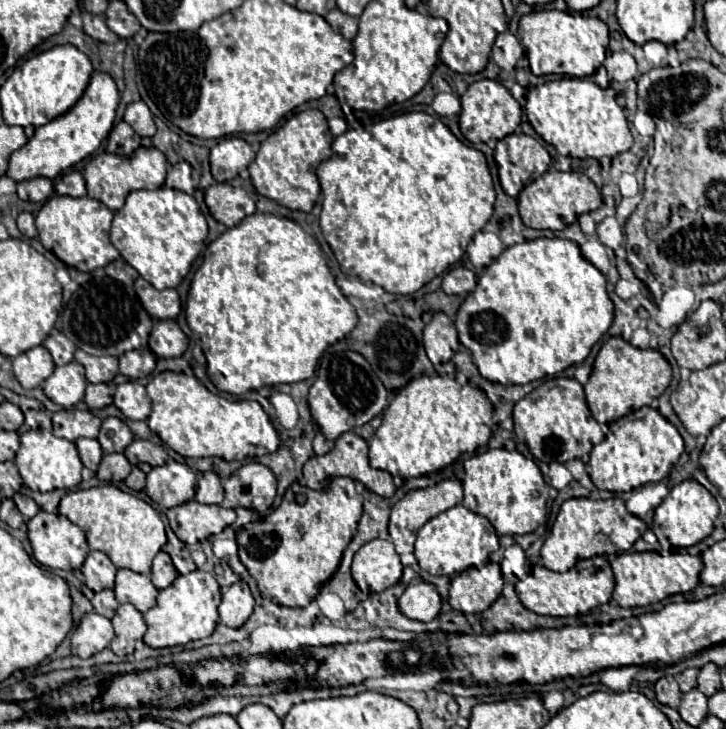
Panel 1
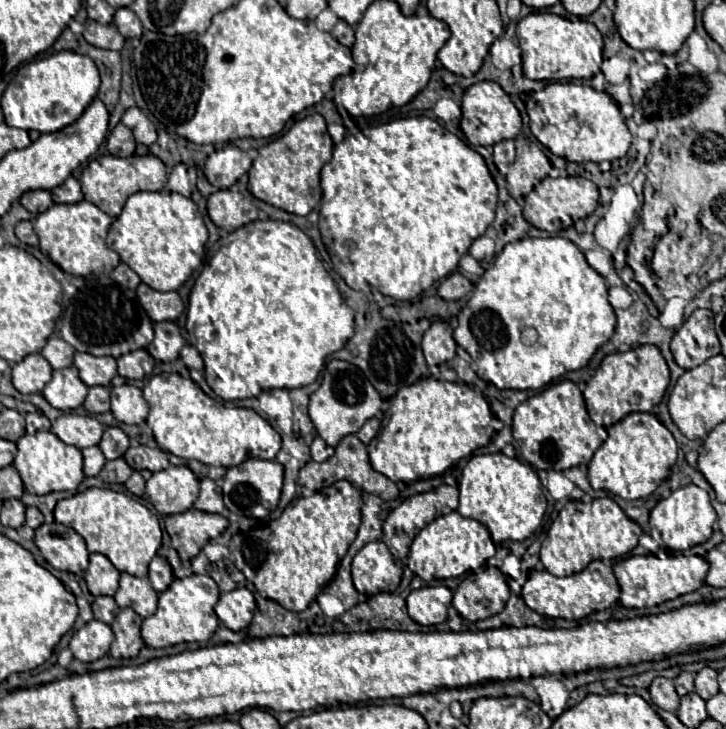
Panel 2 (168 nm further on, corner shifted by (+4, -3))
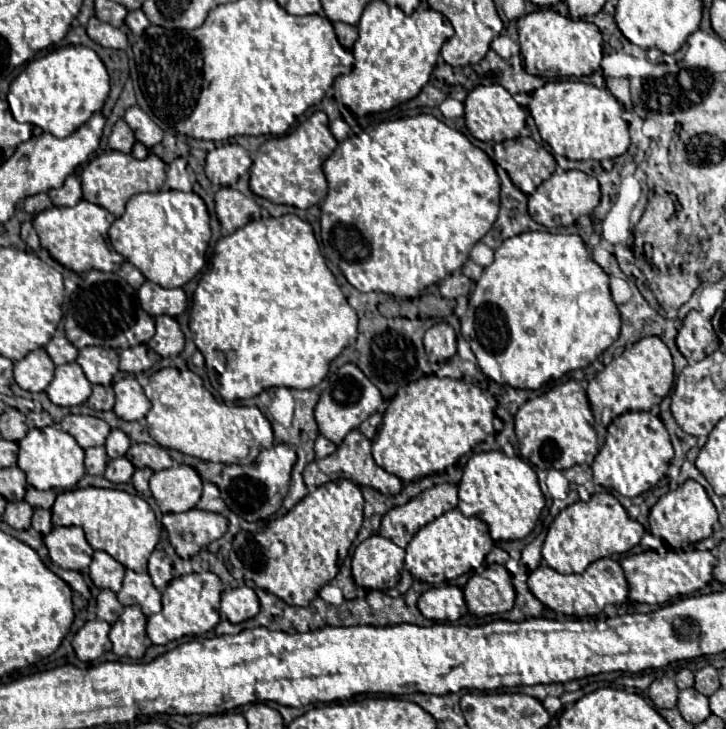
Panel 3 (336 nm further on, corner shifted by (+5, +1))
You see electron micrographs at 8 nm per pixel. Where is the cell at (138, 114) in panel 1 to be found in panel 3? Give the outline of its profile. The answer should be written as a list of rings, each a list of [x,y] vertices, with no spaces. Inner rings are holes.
[[[131,106],[123,120],[133,128],[135,132],[135,138],[145,144],[147,148],[153,148],[155,144],[159,144],[163,140],[163,130],[139,108],[139,106]]]

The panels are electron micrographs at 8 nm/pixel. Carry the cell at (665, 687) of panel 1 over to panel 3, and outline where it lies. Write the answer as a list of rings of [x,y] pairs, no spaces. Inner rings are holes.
[[[663,676],[653,680],[653,684],[649,686],[649,698],[657,708],[675,708],[679,698],[679,688],[675,686],[673,678]]]

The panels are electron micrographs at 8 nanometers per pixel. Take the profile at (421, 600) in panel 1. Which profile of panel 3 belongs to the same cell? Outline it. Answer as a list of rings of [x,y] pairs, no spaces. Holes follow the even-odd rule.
[[[441,586],[431,588],[421,596],[419,610],[425,618],[435,618],[435,622],[455,622],[467,614],[467,604],[461,588]]]

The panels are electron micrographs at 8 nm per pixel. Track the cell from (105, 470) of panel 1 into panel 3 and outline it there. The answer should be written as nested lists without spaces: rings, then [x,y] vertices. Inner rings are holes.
[[[121,456],[121,458],[115,458],[115,460],[111,460],[111,462],[107,464],[105,478],[107,478],[109,482],[123,484],[123,482],[129,482],[129,480],[131,480],[133,472],[135,472],[135,466],[133,466],[125,456]]]

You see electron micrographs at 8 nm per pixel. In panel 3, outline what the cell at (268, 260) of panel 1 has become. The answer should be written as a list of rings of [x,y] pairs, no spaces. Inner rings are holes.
[[[285,214],[281,218],[261,218],[261,220],[253,220],[249,224],[245,224],[243,228],[239,228],[237,232],[223,236],[217,246],[215,246],[215,258],[211,262],[211,268],[201,276],[199,286],[195,290],[193,296],[193,306],[191,306],[191,320],[189,320],[189,328],[193,332],[193,340],[195,346],[201,350],[205,358],[206,371],[211,382],[211,386],[223,396],[225,402],[229,400],[243,400],[243,398],[253,398],[257,396],[261,390],[273,388],[273,386],[285,386],[285,388],[313,388],[317,386],[329,372],[329,364],[343,352],[345,346],[353,344],[357,340],[357,312],[349,306],[347,298],[343,296],[341,288],[335,282],[335,276],[331,274],[331,270],[325,264],[325,258],[319,250],[317,240],[313,238],[313,228],[309,226],[309,222],[301,220],[295,214]]]

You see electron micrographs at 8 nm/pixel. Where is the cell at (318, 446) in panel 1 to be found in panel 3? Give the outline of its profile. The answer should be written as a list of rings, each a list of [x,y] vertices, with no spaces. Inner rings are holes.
[[[319,436],[315,440],[315,452],[317,452],[317,458],[325,458],[329,454],[333,454],[337,450],[337,446],[333,442],[329,442],[325,436]]]

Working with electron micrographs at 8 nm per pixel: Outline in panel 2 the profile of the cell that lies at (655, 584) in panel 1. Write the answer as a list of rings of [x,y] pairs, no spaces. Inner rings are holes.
[[[654,554],[644,556],[626,556],[614,566],[614,576],[620,584],[620,604],[624,608],[654,608],[666,600],[674,600],[682,594],[694,592],[704,584],[708,564],[700,556],[668,556],[664,560]]]

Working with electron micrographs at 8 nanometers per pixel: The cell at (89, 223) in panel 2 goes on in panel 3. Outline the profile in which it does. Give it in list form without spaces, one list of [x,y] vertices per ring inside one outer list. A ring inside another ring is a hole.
[[[81,200],[79,204],[71,208],[59,208],[53,206],[41,214],[35,216],[33,226],[41,238],[41,246],[65,268],[81,274],[89,270],[101,270],[101,272],[117,272],[123,264],[123,256],[117,254],[109,242],[109,226],[113,224],[115,216],[107,212],[105,208],[91,204],[87,200]]]

